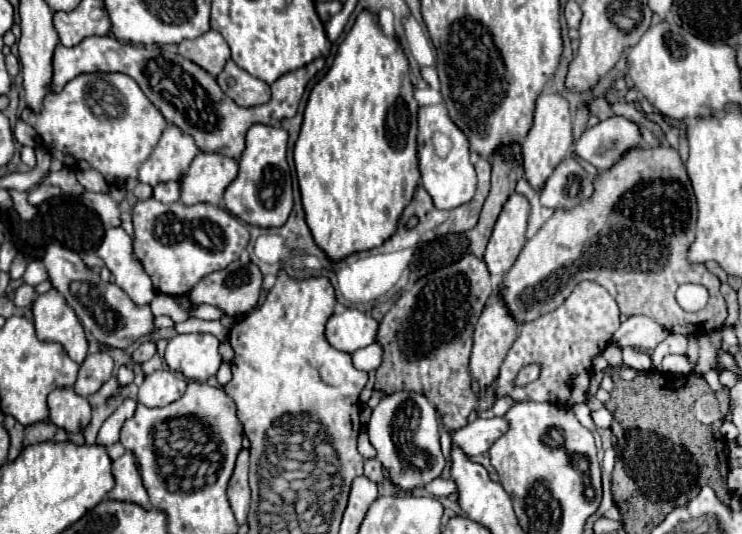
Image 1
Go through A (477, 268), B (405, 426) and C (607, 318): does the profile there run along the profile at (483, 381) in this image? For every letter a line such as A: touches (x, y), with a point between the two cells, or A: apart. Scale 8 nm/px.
A: touches (471, 350)
B: apart
C: touches (505, 356)

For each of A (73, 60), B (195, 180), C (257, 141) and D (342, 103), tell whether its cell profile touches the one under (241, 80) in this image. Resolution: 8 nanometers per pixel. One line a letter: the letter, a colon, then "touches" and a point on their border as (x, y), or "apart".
A: touches (238, 104)
B: apart
C: apart
D: apart

